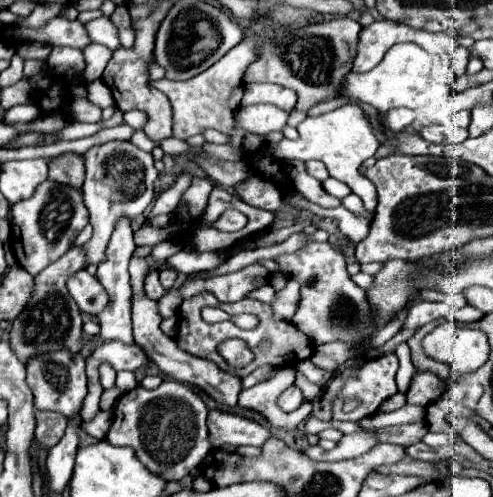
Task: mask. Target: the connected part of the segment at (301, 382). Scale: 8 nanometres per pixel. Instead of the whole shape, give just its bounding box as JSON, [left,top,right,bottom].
[296,372,320,400]

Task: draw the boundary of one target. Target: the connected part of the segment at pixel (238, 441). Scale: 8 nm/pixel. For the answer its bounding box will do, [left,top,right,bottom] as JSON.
[206,410,270,448]

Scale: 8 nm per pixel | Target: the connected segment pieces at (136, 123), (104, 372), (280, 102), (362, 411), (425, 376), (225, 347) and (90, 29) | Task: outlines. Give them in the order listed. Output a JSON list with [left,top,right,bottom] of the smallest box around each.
[[124,110,146,130],[100,364,116,390],[242,84,298,110],[332,354,398,422],[406,372,446,406],[218,338,254,368],[84,16,120,50]]

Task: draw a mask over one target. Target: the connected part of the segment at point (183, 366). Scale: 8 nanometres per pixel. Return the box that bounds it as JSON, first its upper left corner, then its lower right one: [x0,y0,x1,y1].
[130,260,242,406]

